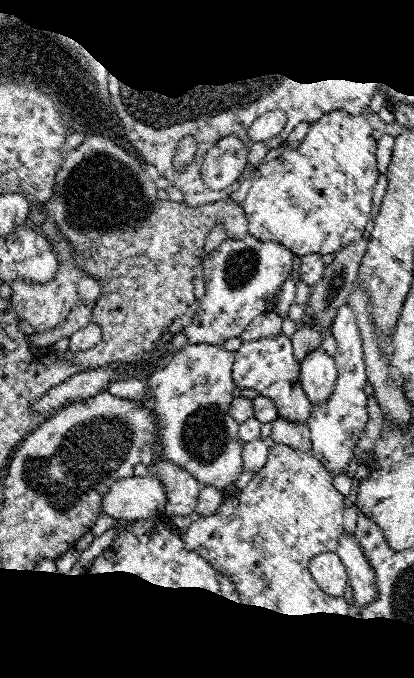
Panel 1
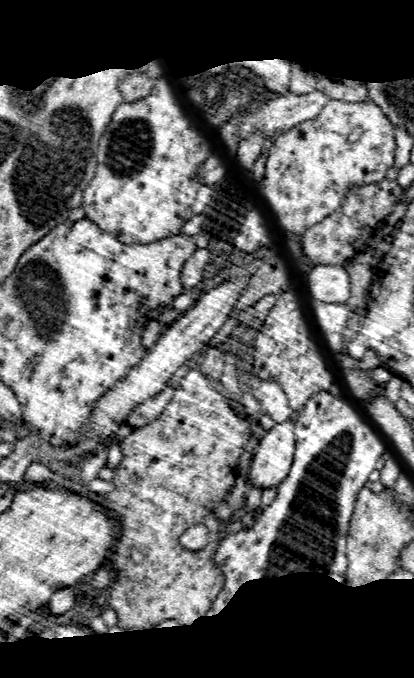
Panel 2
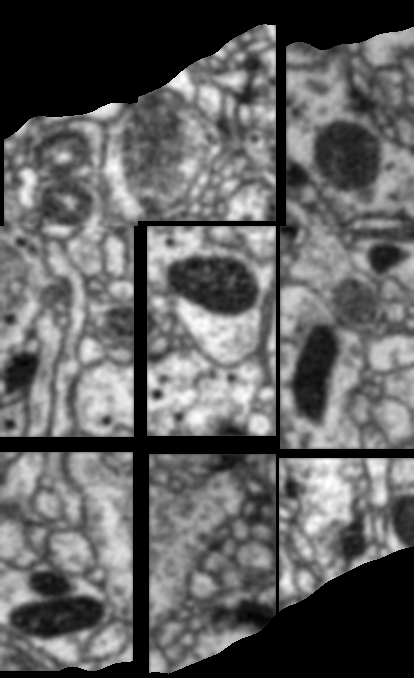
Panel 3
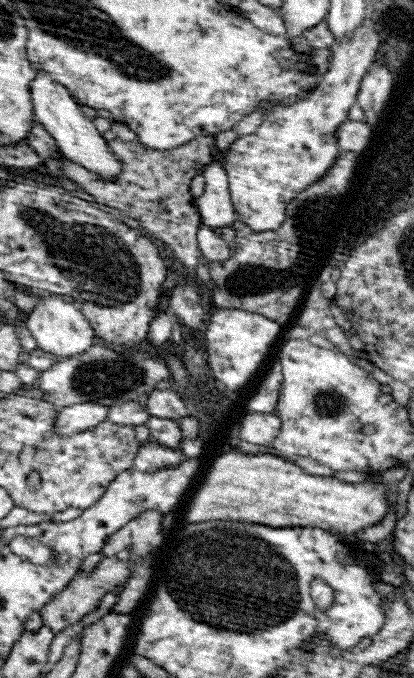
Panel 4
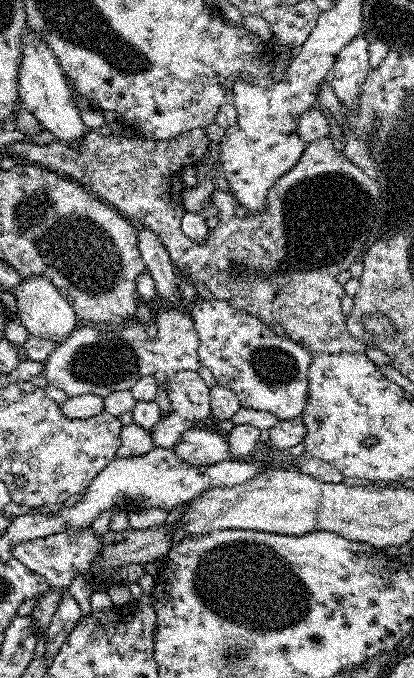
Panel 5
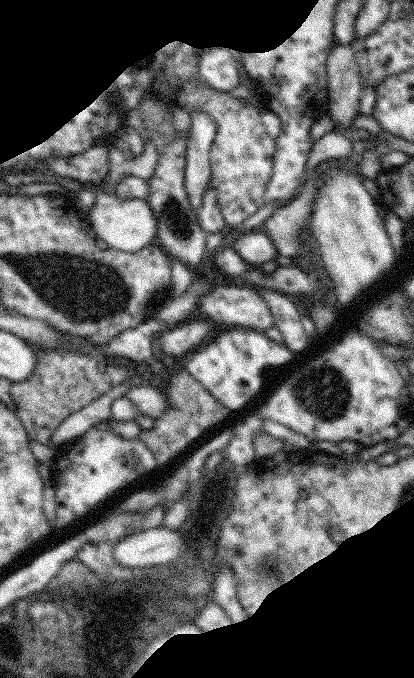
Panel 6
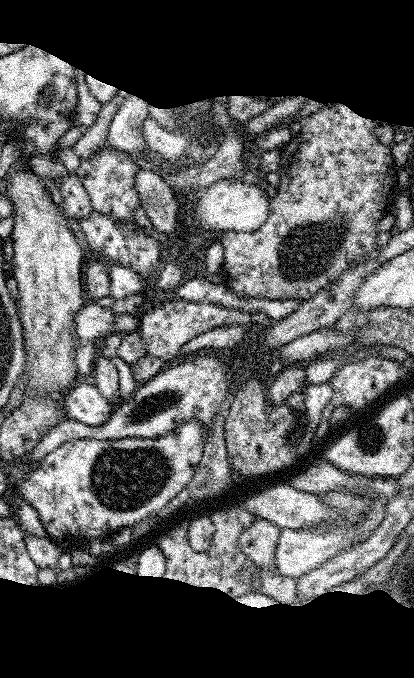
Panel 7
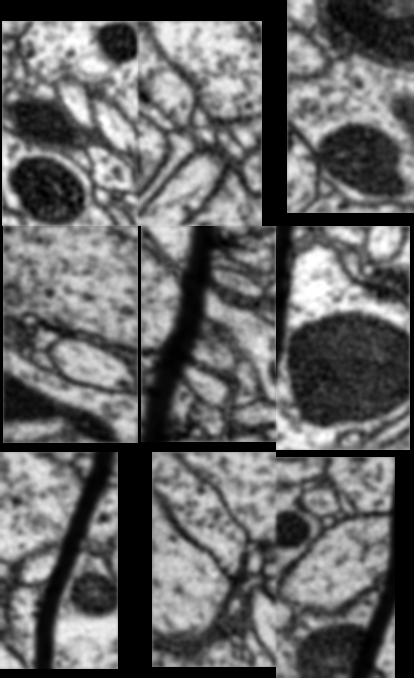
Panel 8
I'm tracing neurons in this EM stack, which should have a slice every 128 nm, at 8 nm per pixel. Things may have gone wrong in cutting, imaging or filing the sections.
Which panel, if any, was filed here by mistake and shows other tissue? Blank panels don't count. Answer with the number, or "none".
3

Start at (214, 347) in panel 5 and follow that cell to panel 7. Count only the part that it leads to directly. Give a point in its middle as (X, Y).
(191, 389)

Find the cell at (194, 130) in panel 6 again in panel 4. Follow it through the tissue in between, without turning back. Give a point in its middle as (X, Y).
(78, 417)

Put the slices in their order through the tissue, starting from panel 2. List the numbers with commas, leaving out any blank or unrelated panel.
2, 8, 7, 6, 4, 5, 1

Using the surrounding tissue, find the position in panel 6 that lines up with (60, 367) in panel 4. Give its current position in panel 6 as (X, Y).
(147, 204)

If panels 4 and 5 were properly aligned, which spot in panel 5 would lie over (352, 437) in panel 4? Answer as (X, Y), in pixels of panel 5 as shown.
(370, 446)

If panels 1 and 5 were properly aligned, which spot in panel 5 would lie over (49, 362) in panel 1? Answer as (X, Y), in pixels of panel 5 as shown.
(159, 187)

